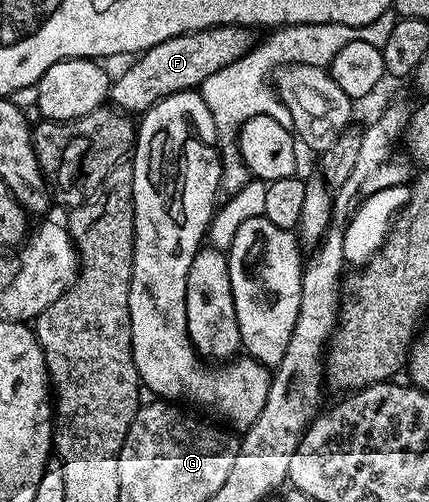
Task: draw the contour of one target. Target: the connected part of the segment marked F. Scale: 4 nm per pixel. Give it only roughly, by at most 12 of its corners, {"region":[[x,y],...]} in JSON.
{"region":[[250,27],[158,41],[111,80],[111,106],[139,117],[199,88],[254,45]]}

